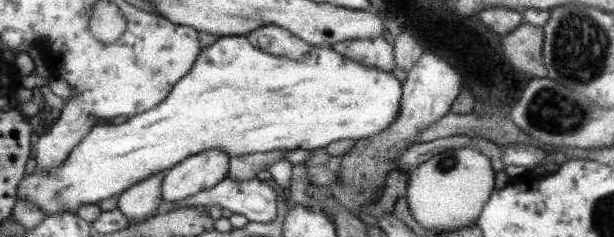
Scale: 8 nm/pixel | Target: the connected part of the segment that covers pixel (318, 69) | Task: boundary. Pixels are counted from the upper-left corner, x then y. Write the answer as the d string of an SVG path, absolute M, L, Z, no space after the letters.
M244 35L222 36L216 41L213 41L209 47L202 49L201 54L199 54L197 60L193 64L193 68L191 68L190 72L183 76L181 80L178 80L174 84L171 92L169 92L167 98L165 98L161 104L158 104L151 110L132 116L126 122L120 124L105 126L95 125L95 127L91 128L89 134L85 135L85 138L71 150L71 154L67 156L67 160L65 160L61 166L51 168L49 172L43 172L42 169L36 169L34 173L23 178L21 184L17 186L18 200L33 202L33 204L39 206L44 211L46 216L60 214L61 212L76 213L81 205L97 205L97 203L101 203L101 201L106 198L121 195L129 187L137 184L137 182L145 179L145 177L151 176L157 172L168 171L171 167L177 165L177 163L185 160L187 157L207 151L211 148L219 147L219 149L223 149L227 155L233 158L233 156L237 155L269 152L270 150L287 151L295 148L303 148L303 150L326 148L331 142L343 140L343 138L351 138L351 140L354 141L361 140L361 138L369 138L369 136L373 136L373 134L383 132L385 128L389 128L389 126L395 122L395 118L399 116L399 102L401 102L401 96L403 96L402 84L391 71L385 72L381 71L381 69L377 69L377 67L363 65L361 61L349 59L349 57L337 53L331 46L315 46L307 55L303 55L303 58L291 60L287 57L275 56L263 52L263 50L259 50L259 48L255 48Z

